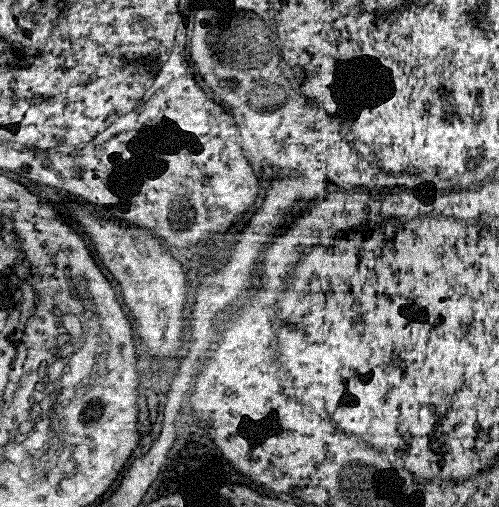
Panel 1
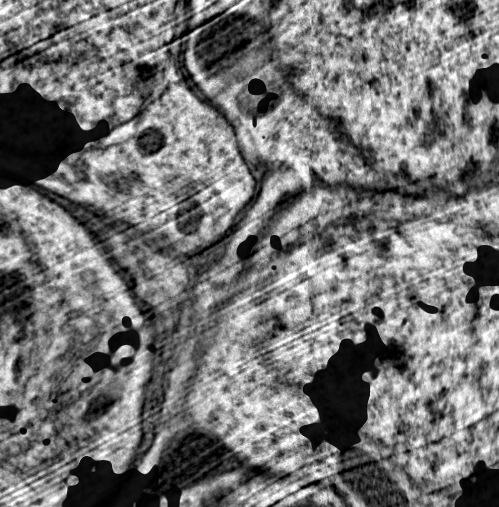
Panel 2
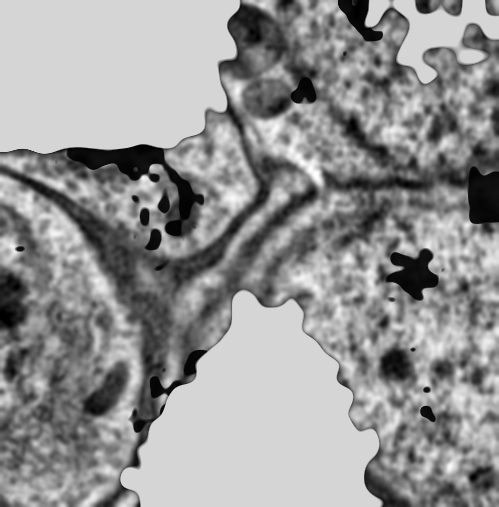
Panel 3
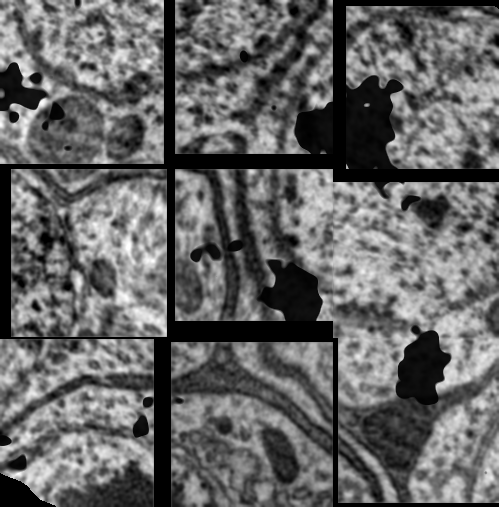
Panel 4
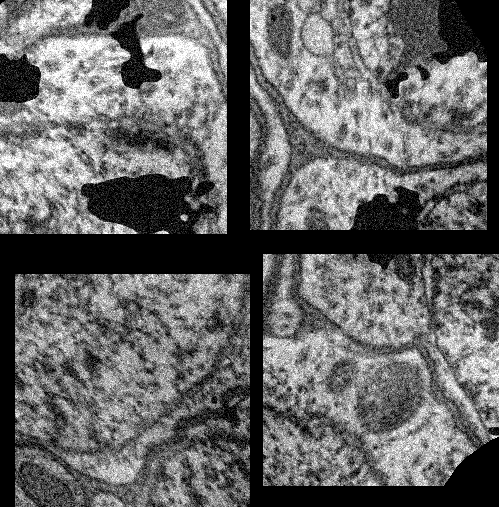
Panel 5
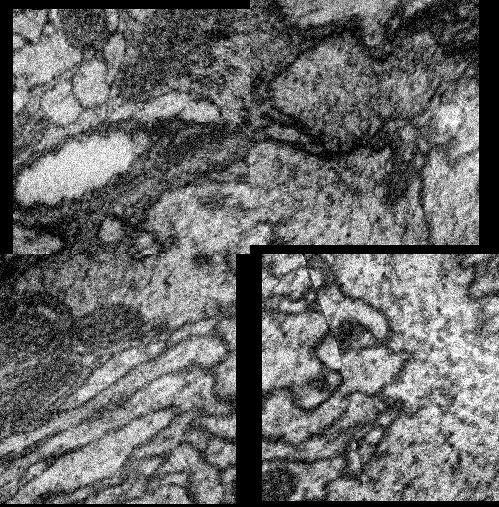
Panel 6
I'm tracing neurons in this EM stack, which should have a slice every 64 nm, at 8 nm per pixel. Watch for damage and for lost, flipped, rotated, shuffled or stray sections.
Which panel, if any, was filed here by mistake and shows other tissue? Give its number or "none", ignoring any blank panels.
6

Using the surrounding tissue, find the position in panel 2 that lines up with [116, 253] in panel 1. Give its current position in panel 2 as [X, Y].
[127, 251]

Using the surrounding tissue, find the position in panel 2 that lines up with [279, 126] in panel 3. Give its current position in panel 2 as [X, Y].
[270, 124]

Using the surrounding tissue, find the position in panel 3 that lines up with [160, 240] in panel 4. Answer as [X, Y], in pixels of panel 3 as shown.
[203, 167]

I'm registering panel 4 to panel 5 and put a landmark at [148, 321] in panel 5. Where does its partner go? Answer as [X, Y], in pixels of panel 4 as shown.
[341, 190]

